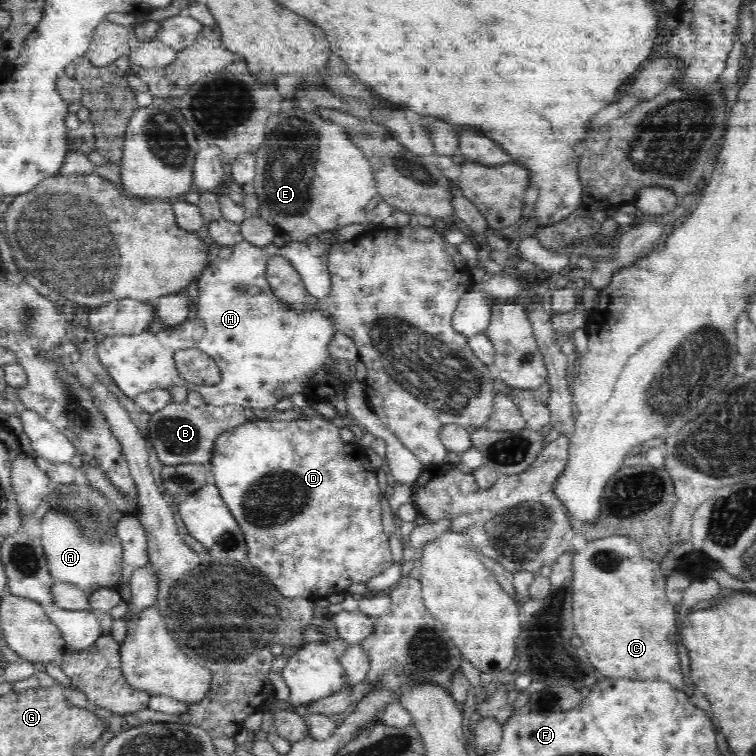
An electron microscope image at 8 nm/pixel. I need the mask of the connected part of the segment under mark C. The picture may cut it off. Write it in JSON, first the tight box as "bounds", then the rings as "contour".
{"bounds":[572,536,684,690],"contour":[[[610,536],[610,538],[599,538],[595,541],[588,541],[586,548],[575,551],[573,554],[573,593],[572,593],[572,614],[576,634],[581,638],[583,647],[587,652],[588,664],[595,670],[604,674],[608,678],[628,678],[628,679],[659,679],[668,682],[678,690],[684,688],[682,672],[680,672],[680,660],[678,660],[678,628],[676,628],[676,614],[674,606],[666,598],[667,577],[662,575],[659,559],[646,558],[641,549],[640,543],[633,538],[626,536]]]}

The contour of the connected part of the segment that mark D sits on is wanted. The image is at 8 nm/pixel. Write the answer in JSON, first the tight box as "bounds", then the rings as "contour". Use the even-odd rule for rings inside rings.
{"bounds":[208,411,392,603],"contour":[[[300,411],[297,418],[289,418],[287,422],[270,422],[266,420],[247,420],[240,426],[226,430],[219,434],[212,451],[208,469],[212,471],[214,482],[219,487],[220,496],[231,513],[235,515],[236,522],[242,528],[247,544],[247,560],[255,566],[286,598],[300,598],[303,596],[312,601],[324,603],[330,594],[346,593],[352,584],[367,583],[375,576],[388,570],[392,564],[392,552],[388,546],[388,536],[384,534],[382,524],[382,508],[380,507],[380,488],[374,470],[366,455],[366,448],[359,442],[346,442],[340,436],[340,427],[336,427],[331,420],[317,413]]]}

